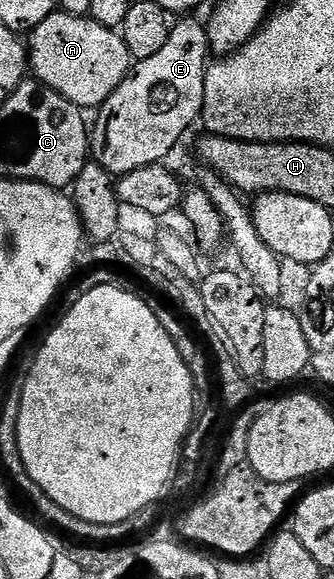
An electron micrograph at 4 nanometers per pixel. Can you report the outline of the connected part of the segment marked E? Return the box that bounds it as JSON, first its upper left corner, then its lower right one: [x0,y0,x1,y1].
[91,17,211,176]

